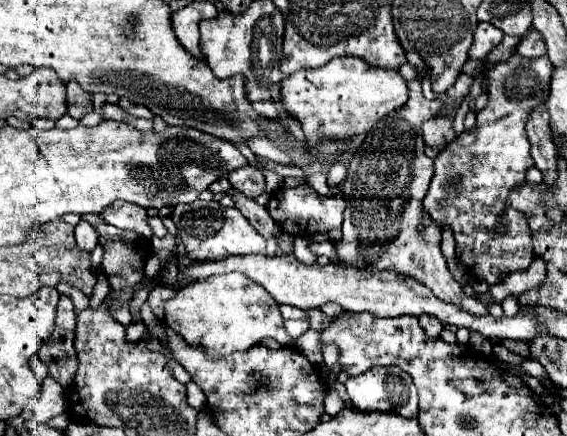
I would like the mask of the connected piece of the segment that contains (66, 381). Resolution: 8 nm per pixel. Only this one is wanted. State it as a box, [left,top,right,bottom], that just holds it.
[37,295,77,387]

